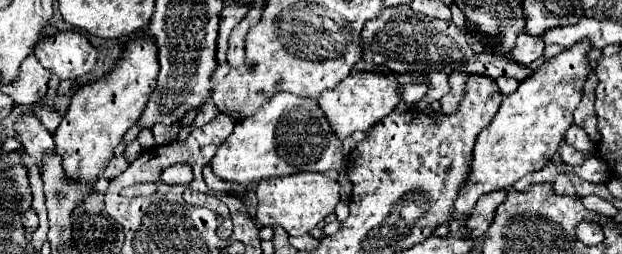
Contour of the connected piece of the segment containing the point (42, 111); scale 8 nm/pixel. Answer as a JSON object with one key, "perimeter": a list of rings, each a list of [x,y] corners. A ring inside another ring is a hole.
{"perimeter":[[[42,102],[34,108],[34,112],[38,114],[38,118],[42,120],[42,124],[54,134],[56,132],[56,129],[58,128],[58,124],[60,124],[60,114],[54,110],[54,108],[50,108],[50,106],[44,106]]]}

